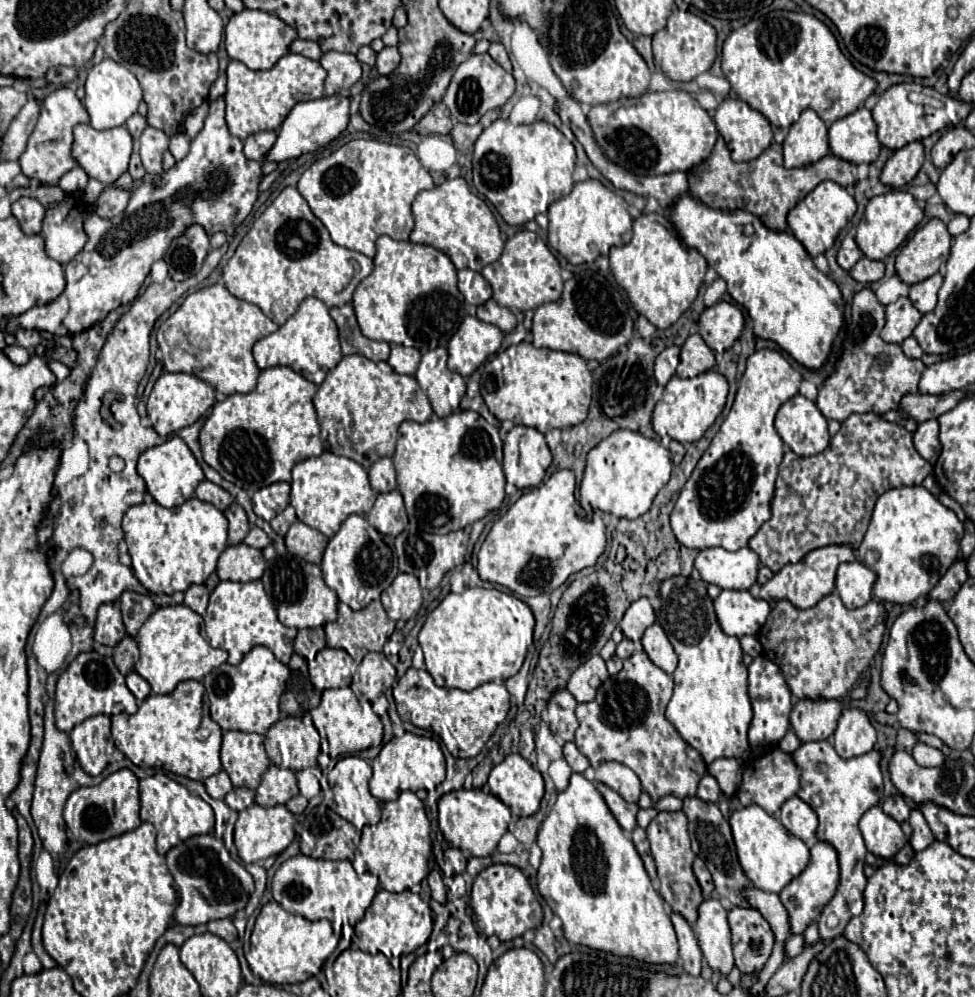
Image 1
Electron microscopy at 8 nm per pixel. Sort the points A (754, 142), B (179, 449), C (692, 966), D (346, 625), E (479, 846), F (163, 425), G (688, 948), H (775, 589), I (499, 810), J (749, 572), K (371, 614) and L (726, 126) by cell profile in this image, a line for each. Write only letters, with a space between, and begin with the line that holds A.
A L
B
C G
D K
E I
F
H
J

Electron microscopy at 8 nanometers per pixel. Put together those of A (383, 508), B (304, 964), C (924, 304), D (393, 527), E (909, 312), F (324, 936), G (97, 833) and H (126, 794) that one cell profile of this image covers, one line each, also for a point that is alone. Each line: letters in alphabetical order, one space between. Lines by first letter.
A D
B F
C
E
G H

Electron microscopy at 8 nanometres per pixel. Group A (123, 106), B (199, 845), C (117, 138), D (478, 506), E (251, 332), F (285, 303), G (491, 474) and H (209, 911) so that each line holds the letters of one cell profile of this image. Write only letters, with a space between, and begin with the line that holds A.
A
B H
C
D G
E
F

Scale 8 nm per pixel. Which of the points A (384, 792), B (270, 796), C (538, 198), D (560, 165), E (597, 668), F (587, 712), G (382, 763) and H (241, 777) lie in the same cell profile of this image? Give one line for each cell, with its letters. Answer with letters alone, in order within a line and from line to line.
A G
B
C D
E
F
H

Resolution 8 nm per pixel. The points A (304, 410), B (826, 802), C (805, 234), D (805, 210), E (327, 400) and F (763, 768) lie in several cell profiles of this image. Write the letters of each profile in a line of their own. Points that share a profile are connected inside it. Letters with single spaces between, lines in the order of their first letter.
A
B
C D
E
F

